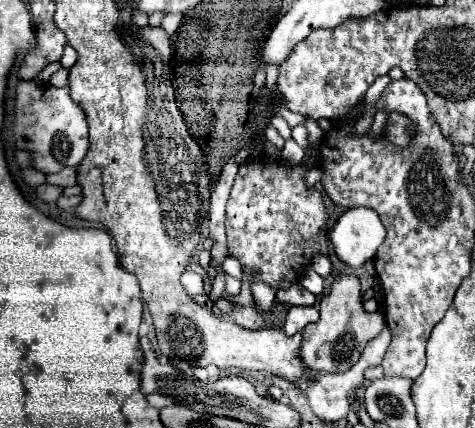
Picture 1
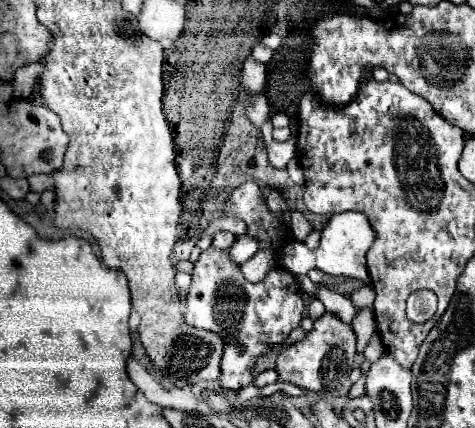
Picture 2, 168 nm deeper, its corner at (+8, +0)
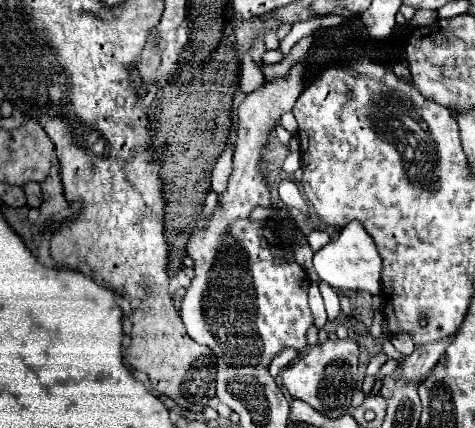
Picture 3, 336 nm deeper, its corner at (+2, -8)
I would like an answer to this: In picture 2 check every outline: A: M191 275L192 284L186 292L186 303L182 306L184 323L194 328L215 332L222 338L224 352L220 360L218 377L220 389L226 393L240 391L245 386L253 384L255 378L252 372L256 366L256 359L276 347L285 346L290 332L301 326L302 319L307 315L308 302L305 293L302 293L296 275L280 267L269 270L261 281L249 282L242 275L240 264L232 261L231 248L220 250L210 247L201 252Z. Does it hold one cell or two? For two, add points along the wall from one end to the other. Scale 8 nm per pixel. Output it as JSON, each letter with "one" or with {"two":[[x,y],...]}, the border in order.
{"A":"one"}

